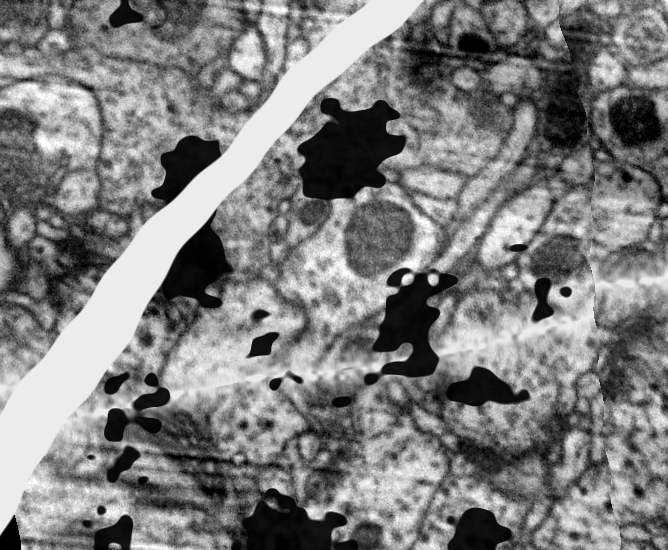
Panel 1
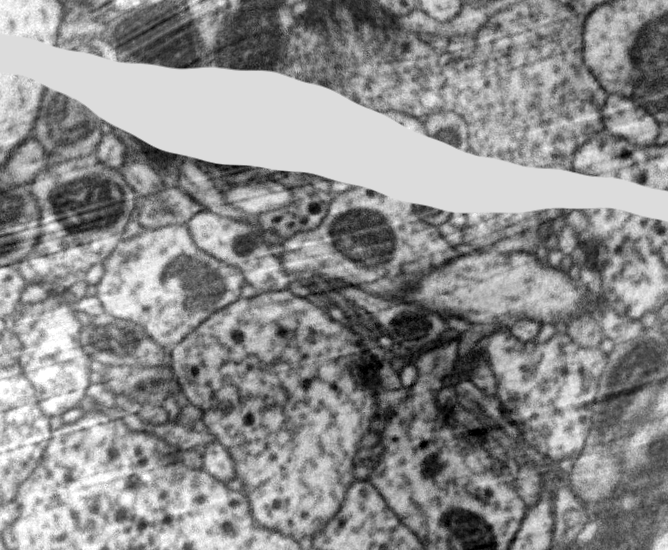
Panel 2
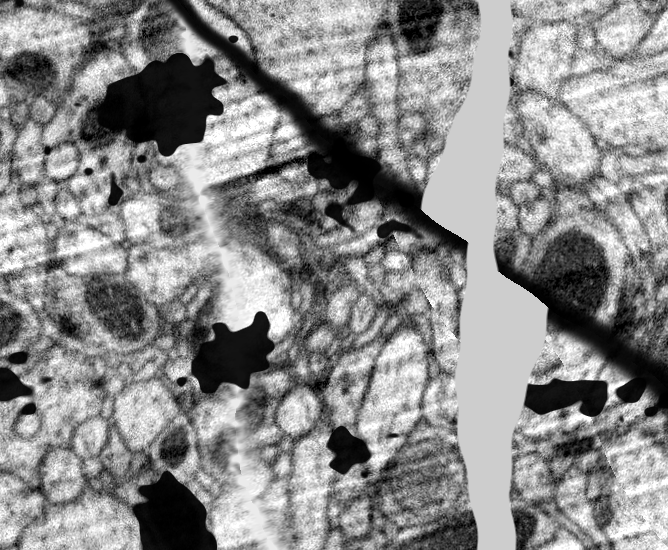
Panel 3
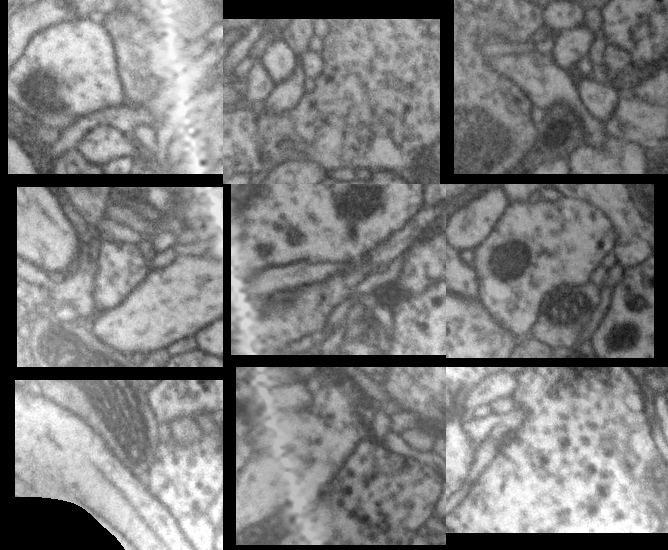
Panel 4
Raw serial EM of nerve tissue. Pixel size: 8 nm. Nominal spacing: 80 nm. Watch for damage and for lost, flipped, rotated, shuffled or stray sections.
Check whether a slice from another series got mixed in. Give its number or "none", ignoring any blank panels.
3

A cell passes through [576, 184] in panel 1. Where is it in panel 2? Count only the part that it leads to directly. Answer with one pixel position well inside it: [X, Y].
[143, 180]

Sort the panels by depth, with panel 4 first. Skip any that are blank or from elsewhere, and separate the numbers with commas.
4, 1, 2

